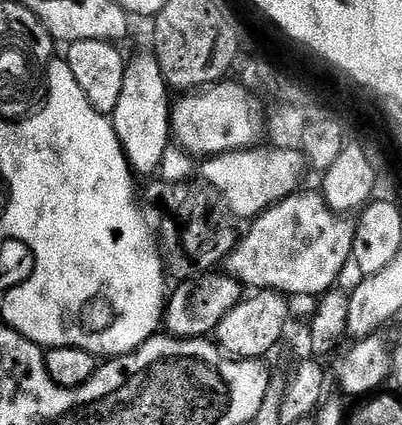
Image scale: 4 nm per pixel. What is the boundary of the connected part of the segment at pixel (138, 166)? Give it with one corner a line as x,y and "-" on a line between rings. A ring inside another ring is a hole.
150,52
131,57
126,64
124,88
120,92
120,101
116,104
112,121
135,175
157,175
161,171
164,156
172,146
171,113
172,91
164,80
164,72
157,57

